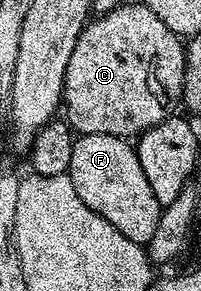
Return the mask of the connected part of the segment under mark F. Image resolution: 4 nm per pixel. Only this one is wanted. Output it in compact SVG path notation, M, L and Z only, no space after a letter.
M101 133L79 134L74 140L67 175L74 183L78 199L119 233L126 235L126 239L147 246L148 241L161 232L162 207L150 188L146 171L142 171L142 163L131 140Z

